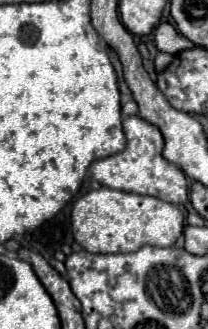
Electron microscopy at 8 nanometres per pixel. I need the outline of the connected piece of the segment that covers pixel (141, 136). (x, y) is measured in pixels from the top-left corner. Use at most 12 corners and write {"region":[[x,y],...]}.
{"region":[[123,118],[127,148],[91,164],[107,188],[181,206],[187,176],[165,160],[163,134]]}

